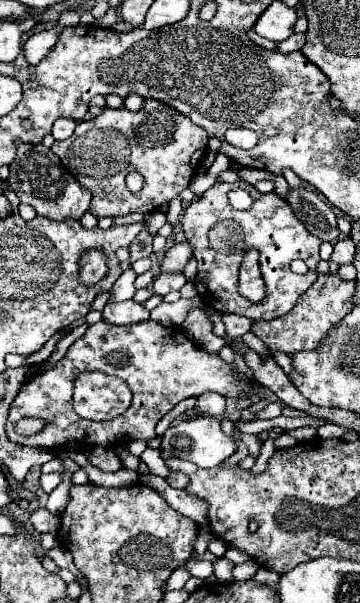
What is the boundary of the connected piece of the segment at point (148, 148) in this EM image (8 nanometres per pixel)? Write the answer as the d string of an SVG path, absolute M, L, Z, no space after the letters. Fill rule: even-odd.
M151 100L151 102L143 102L143 108L139 112L129 112L127 108L121 108L121 110L105 108L101 116L79 122L71 138L55 140L51 150L53 154L61 158L63 166L71 172L71 176L81 186L91 190L93 198L91 198L89 212L97 218L105 218L105 216L125 216L133 212L139 212L139 214L153 212L161 204L181 194L189 186L189 180L195 176L203 154L207 154L207 142L209 142L209 134L203 128L183 118L183 114L179 114L177 110ZM131 170L141 172L145 178L145 186L137 194L131 194L125 186L125 176Z

